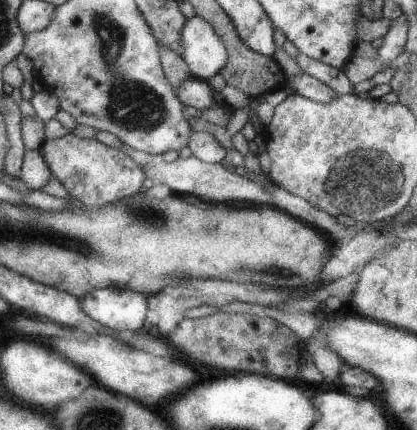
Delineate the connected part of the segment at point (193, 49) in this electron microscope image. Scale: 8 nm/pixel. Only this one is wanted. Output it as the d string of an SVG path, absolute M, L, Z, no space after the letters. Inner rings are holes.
M201 17L185 19L181 41L185 47L183 59L192 78L208 82L227 62L221 39L213 33L211 25Z

